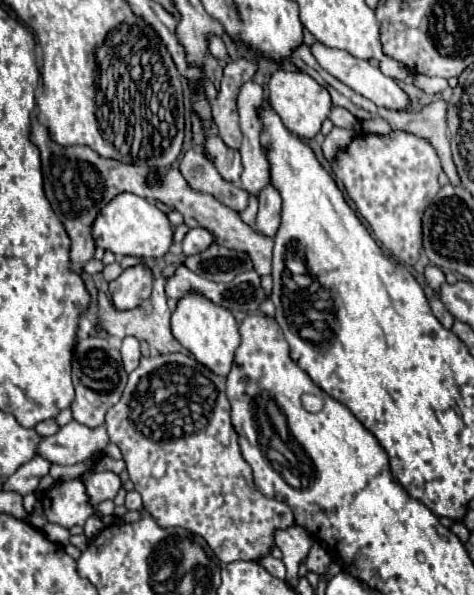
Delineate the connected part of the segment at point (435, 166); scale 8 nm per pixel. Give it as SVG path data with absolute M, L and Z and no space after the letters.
M404 131L358 135L346 149L338 151L332 161L332 173L344 185L348 197L356 203L356 209L368 221L378 241L382 241L394 257L406 265L418 261L422 243L420 215L440 189L440 171L442 167L434 147Z

